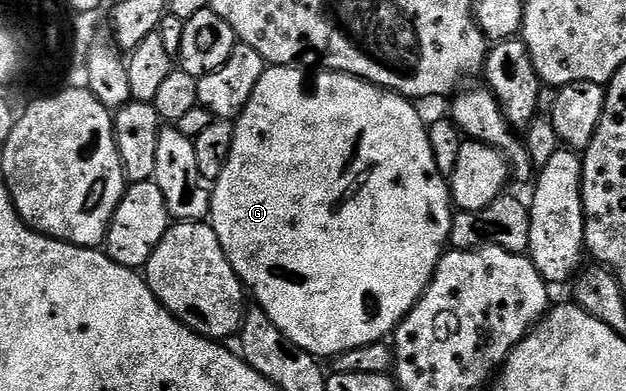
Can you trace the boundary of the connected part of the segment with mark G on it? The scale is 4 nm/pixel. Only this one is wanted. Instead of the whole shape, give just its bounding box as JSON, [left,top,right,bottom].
[209,66,453,358]

